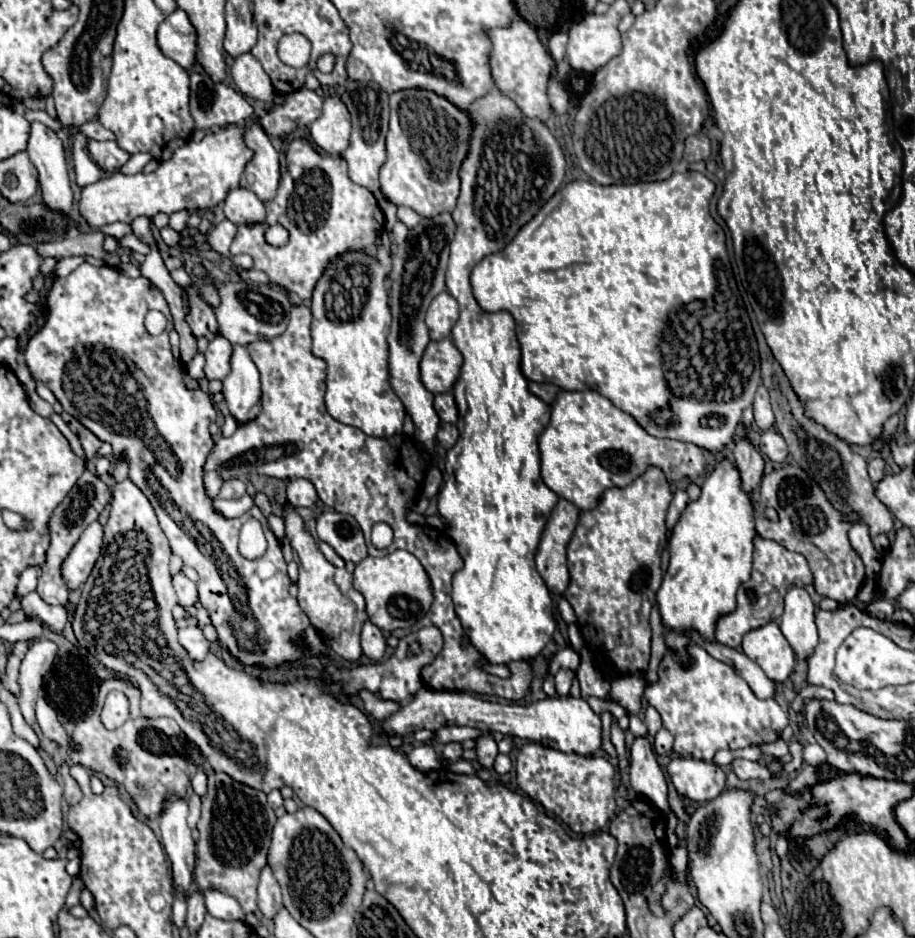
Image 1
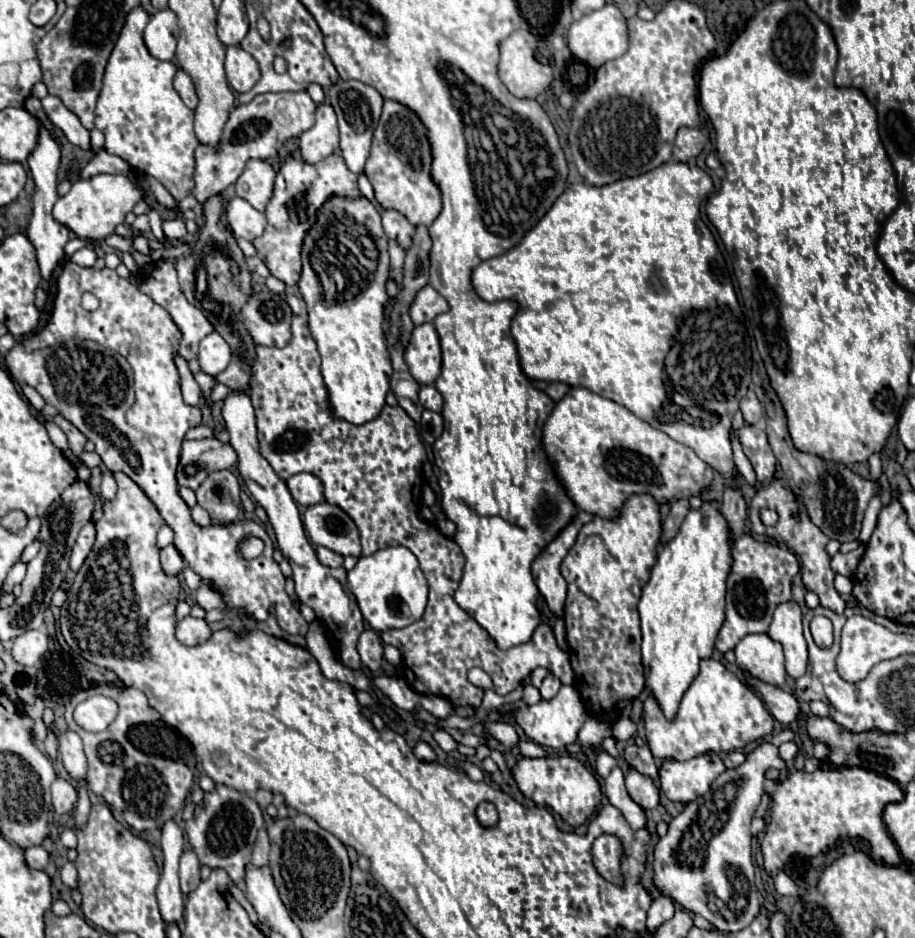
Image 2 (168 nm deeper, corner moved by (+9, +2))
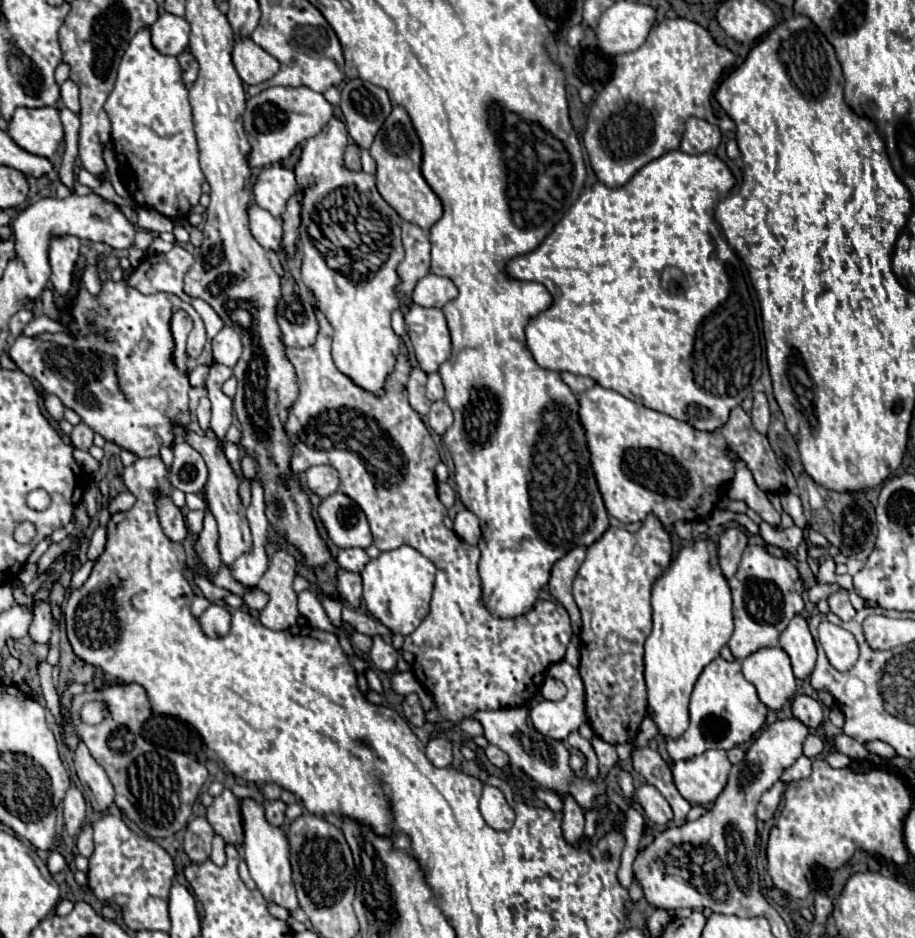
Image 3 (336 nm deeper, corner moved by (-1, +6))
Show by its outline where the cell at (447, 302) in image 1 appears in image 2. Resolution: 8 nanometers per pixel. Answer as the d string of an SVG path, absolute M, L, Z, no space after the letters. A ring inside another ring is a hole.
M425 285L413 299L411 307L409 307L409 315L411 321L415 325L419 323L431 323L435 319L435 315L449 311L449 305L445 301L445 297L441 297L431 285Z

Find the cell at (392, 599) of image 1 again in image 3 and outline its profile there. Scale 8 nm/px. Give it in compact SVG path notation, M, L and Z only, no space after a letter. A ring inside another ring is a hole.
M403 545L399 549L385 551L363 567L361 577L363 577L363 599L367 611L375 619L379 619L385 627L389 627L393 633L401 635L413 633L429 613L429 601L435 581L435 565L417 549Z

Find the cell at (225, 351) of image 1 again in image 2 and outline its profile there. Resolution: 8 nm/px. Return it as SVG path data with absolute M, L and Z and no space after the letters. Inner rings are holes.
M213 331L207 335L199 345L199 365L201 371L207 375L219 375L219 371L225 371L227 363L231 361L231 349L227 341Z

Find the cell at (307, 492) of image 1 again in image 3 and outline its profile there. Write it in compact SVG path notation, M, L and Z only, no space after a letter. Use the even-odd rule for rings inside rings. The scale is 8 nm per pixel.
M317 465L317 467L307 469L305 483L315 495L319 495L323 499L323 497L329 497L329 495L333 495L337 491L339 475L337 475L337 471L333 467Z

